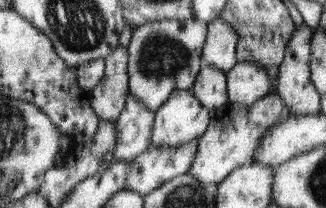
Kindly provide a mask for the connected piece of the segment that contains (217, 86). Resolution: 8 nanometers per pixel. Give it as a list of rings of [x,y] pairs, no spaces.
[[[203,64],[203,69],[191,91],[209,110],[215,110],[221,105],[228,104],[227,72]]]

